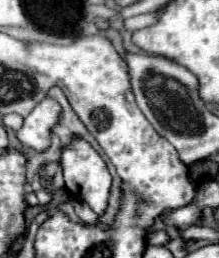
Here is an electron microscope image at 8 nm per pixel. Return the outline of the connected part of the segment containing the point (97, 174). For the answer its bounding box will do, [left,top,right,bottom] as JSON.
[61,136,111,216]

